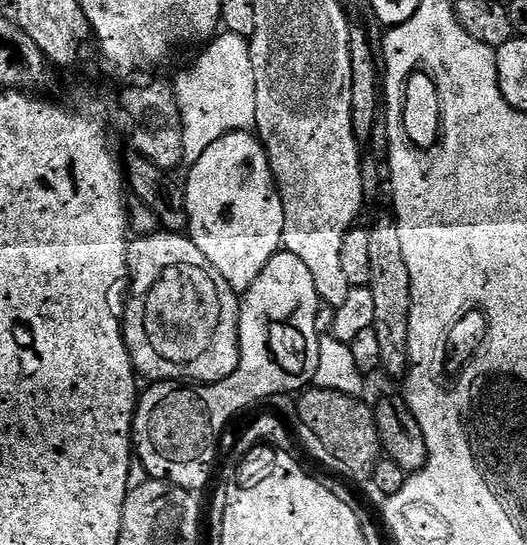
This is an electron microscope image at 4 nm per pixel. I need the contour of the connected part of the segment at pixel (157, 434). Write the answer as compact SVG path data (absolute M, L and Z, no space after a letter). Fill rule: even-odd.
M281 249L276 254L270 264L266 264L266 268L262 268L262 276L258 276L258 280L254 280L254 284L250 284L248 290L243 291L240 298L240 363L238 368L230 377L222 379L220 382L211 384L173 384L171 382L157 382L149 385L149 390L139 395L136 404L136 413L132 419L132 433L134 435L134 454L144 465L144 470L149 479L158 482L169 482L175 486L180 486L184 490L200 492L200 489L208 482L208 477L212 474L212 465L216 462L216 441L220 438L220 433L224 430L224 425L235 416L239 410L244 410L247 406L252 406L255 402L260 402L263 398L268 400L275 399L277 394L295 395L297 392L303 391L305 388L313 385L316 377L316 369L318 368L318 348L320 347L321 331L316 331L316 317L320 314L322 303L318 292L314 288L314 276L310 276L310 268L306 268L306 264L302 264L302 260L298 260L298 256L294 256L289 250Z

